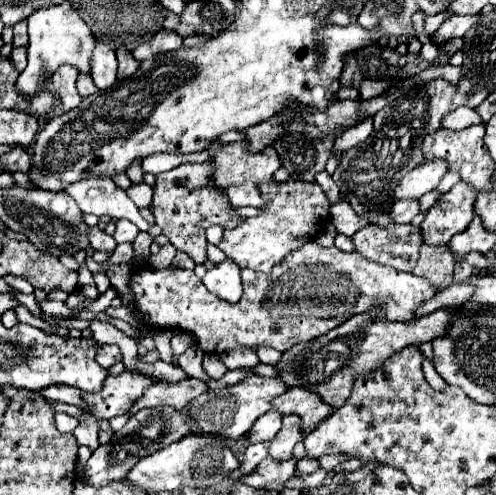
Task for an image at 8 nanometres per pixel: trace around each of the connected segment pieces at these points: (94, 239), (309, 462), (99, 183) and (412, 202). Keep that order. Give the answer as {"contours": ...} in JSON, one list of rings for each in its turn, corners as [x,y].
{"contours":[[[[92,227],[92,229],[90,229],[90,245],[92,245],[96,251],[108,253],[108,255],[112,255],[114,249],[116,249],[116,241],[114,241],[110,235],[106,235],[104,231],[100,231],[98,227]]],[[[302,458],[298,461],[296,471],[301,474],[312,474],[319,468],[317,459]]],[[[86,177],[68,185],[66,193],[70,193],[82,213],[93,214],[99,218],[108,216],[114,221],[124,217],[132,221],[140,231],[150,229],[132,199],[108,177]]],[[[400,199],[392,205],[392,217],[394,223],[410,223],[420,213],[420,201],[418,199]]]]}

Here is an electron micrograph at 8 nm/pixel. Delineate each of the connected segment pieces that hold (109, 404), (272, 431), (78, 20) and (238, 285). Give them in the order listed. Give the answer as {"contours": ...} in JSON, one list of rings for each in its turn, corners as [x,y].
{"contours":[[[[126,369],[116,377],[108,375],[104,387],[98,393],[84,393],[82,397],[96,419],[112,419],[116,415],[126,415],[154,383],[158,383],[156,377],[132,373]]],[[[268,411],[268,415],[262,415],[250,431],[250,443],[270,441],[282,427],[282,415],[278,411]]],[[[64,1],[58,7],[46,7],[46,9],[38,9],[36,13],[32,13],[28,17],[28,35],[30,35],[28,65],[16,81],[16,91],[22,97],[30,99],[36,93],[40,93],[42,87],[52,79],[52,75],[56,73],[60,65],[72,65],[80,73],[90,75],[90,69],[92,69],[90,59],[92,59],[94,47],[98,45],[98,39],[88,29],[78,9],[70,1]]],[[[224,261],[210,269],[204,275],[204,285],[208,291],[218,295],[220,299],[226,299],[230,303],[236,303],[242,295],[242,279],[240,279],[240,267],[234,261]]]]}

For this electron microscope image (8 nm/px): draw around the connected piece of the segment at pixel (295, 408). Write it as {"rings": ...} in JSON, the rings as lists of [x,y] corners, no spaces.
{"rings":[[[292,387],[288,393],[276,397],[272,401],[274,409],[278,409],[282,415],[296,413],[302,417],[302,427],[314,427],[320,421],[326,419],[326,415],[332,415],[332,407],[322,401],[322,397],[310,389],[304,387]]]}

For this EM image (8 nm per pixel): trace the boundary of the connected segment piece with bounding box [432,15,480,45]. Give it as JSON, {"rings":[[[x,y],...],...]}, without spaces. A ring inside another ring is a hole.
{"rings":[[[454,15],[454,17],[450,17],[450,19],[446,19],[440,27],[438,27],[438,31],[432,35],[432,41],[436,43],[436,45],[440,45],[440,43],[444,43],[444,41],[450,41],[450,39],[454,39],[454,37],[464,37],[466,35],[466,31],[470,29],[470,27],[476,27],[476,25],[480,25],[480,15]]]}

